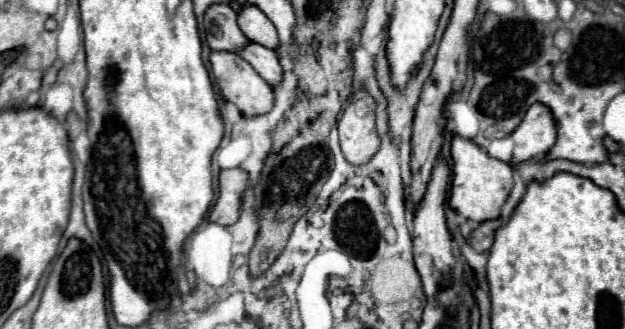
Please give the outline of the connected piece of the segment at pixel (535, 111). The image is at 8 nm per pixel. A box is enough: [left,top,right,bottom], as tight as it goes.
[511,103,557,163]

